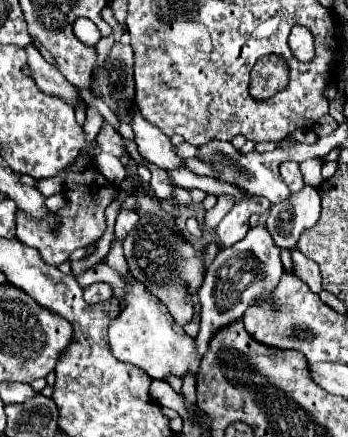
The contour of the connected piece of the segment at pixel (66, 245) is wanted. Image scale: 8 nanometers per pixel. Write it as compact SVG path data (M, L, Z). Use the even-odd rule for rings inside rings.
M88 168L80 174L68 174L68 178L64 182L64 196L68 198L68 206L56 212L62 222L58 232L48 230L48 226L44 222L36 222L20 212L16 214L16 236L20 236L20 240L24 244L36 248L40 252L40 256L44 258L44 262L53 266L59 266L68 260L70 254L78 246L88 246L102 236L102 232L106 228L104 210L118 196L118 188L112 186L98 170Z

